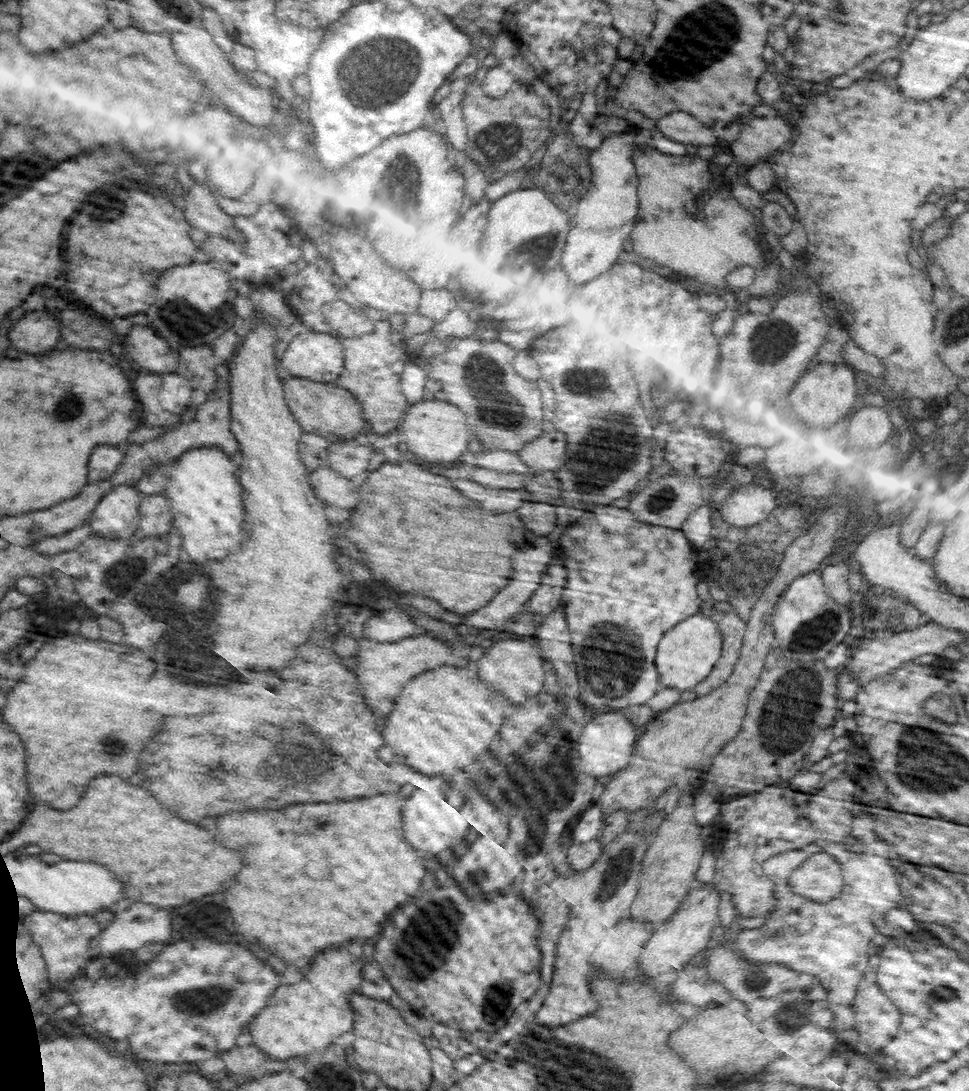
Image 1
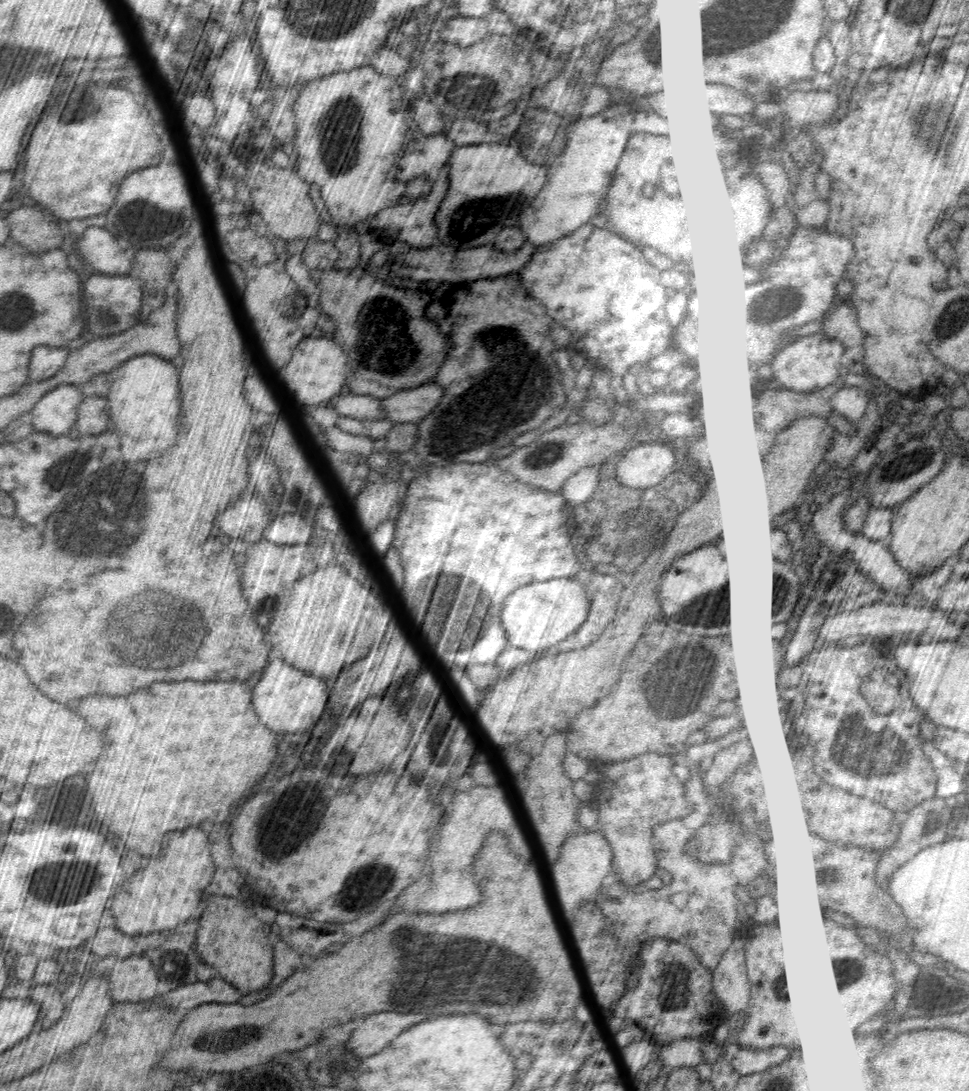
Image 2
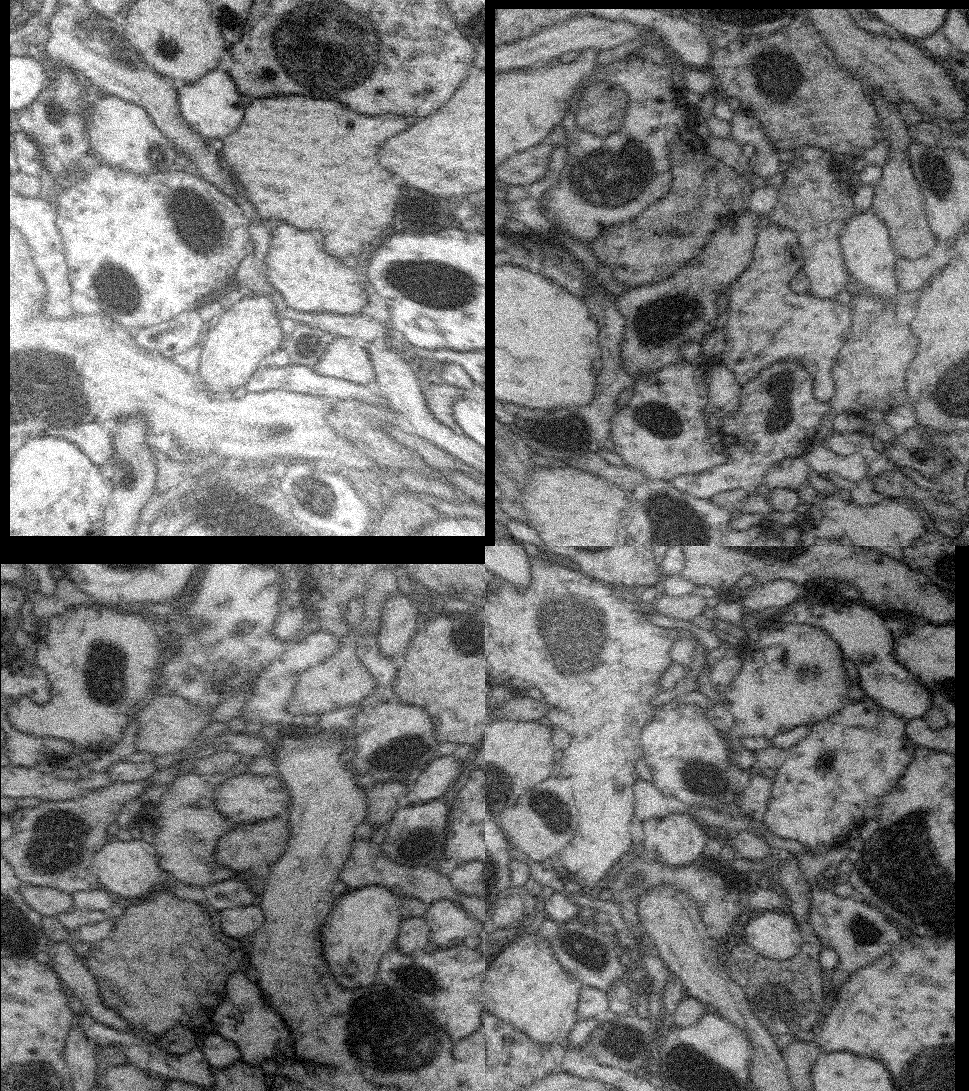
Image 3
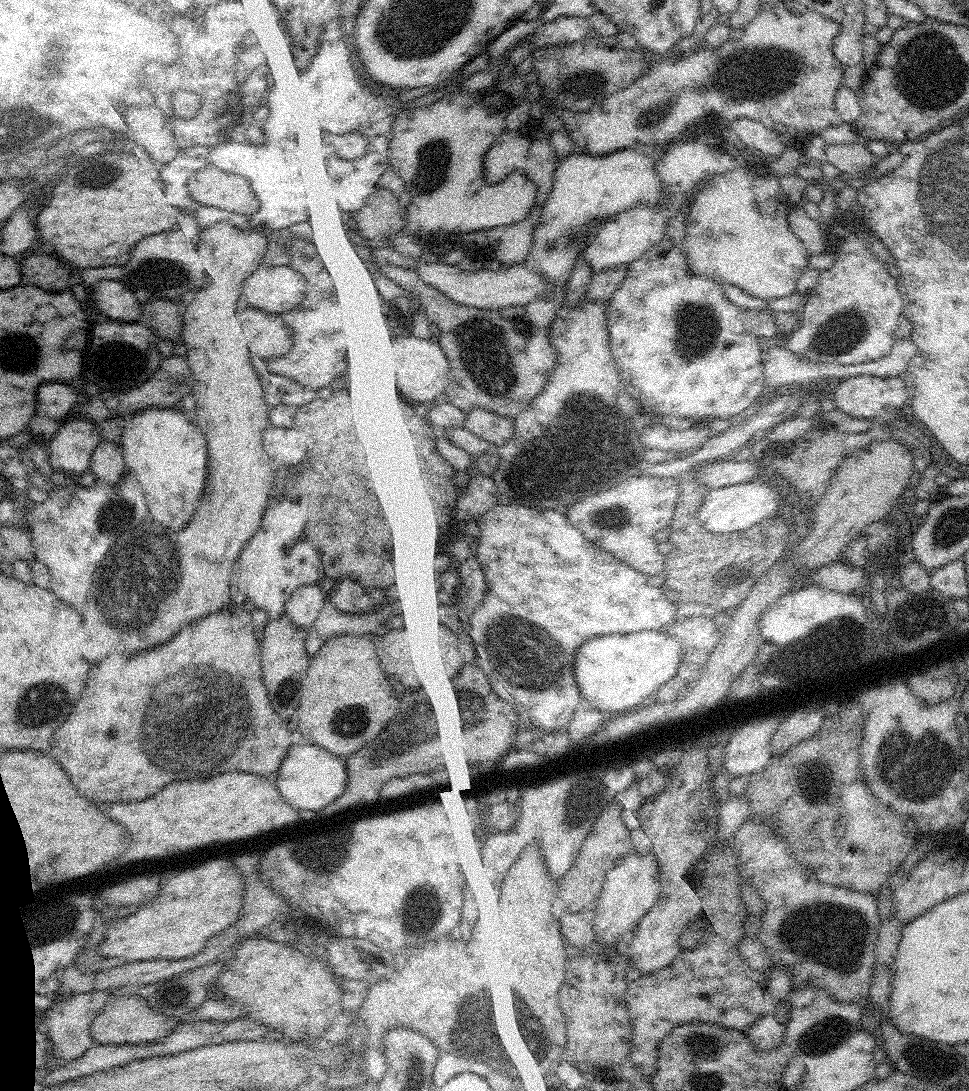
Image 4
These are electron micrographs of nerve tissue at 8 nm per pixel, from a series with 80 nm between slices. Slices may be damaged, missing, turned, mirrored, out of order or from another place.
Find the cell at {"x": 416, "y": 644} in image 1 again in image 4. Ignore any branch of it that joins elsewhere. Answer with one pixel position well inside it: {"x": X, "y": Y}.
{"x": 284, "y": 658}

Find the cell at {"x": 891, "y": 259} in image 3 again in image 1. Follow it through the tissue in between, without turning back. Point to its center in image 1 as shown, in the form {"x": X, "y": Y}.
{"x": 683, "y": 937}

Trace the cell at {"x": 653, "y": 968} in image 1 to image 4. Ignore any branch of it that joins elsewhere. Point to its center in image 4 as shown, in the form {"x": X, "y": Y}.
{"x": 581, "y": 930}

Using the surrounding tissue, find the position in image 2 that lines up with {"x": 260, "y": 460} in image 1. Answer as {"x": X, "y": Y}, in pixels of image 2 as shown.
{"x": 201, "y": 366}

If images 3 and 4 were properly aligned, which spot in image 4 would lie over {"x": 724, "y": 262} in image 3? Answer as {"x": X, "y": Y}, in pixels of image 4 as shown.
{"x": 771, "y": 874}

